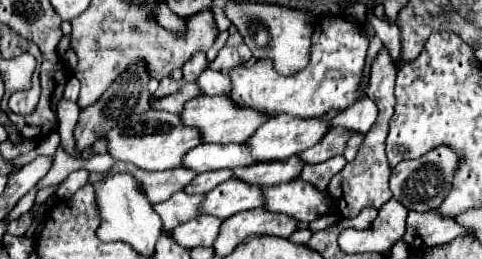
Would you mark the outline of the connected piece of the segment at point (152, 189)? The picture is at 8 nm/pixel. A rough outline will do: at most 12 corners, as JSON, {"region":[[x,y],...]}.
{"region":[[116,163],[106,173],[90,173],[90,183],[108,173],[130,173],[150,203],[182,191],[196,171],[178,167],[144,171],[132,163]]}

